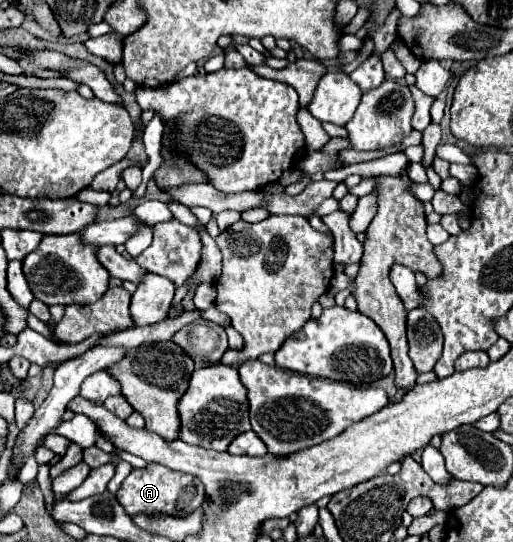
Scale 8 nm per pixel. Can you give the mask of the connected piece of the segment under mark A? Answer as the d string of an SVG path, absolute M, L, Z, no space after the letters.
M148 464L146 468L142 468L142 470L134 468L128 474L128 478L122 482L116 498L130 516L132 514L168 514L168 516L176 516L176 518L186 518L188 514L192 514L192 510L196 510L202 504L204 484L192 474L174 472L160 464Z

